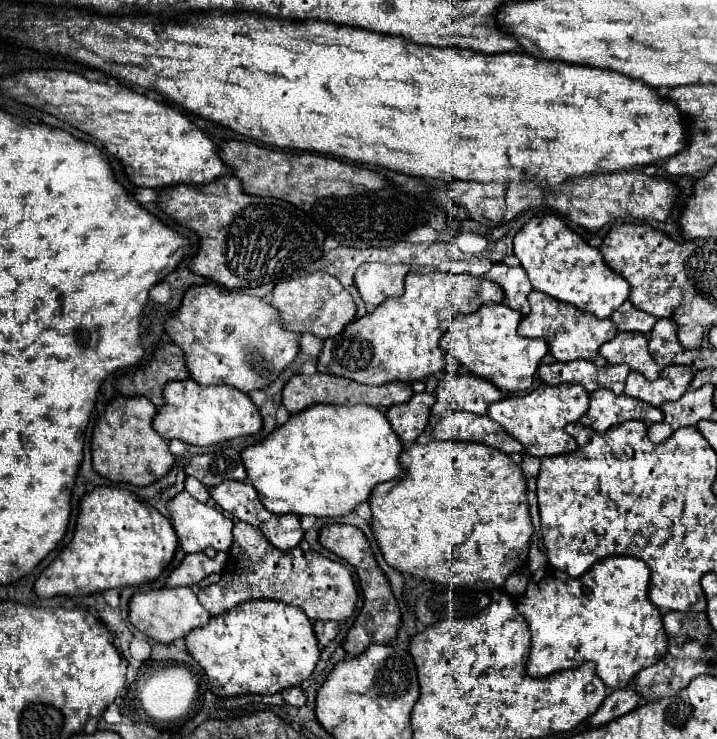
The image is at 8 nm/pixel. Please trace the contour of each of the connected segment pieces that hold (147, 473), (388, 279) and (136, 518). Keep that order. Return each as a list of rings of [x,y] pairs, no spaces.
[[[118,395],[110,401],[110,405],[106,407],[106,413],[98,419],[98,423],[94,427],[94,435],[92,435],[92,463],[94,463],[94,469],[98,471],[98,475],[102,475],[110,481],[122,481],[122,483],[130,483],[136,487],[146,487],[146,485],[152,485],[154,481],[162,479],[172,469],[174,455],[168,449],[168,441],[162,439],[152,427],[156,413],[158,413],[158,407],[146,397]]]
[[[364,263],[356,275],[354,283],[366,305],[376,307],[386,297],[400,297],[404,287],[404,277],[410,265],[384,265],[384,263]]]
[[[96,487],[80,501],[80,517],[70,545],[34,583],[38,597],[94,595],[112,587],[152,583],[170,565],[178,537],[168,517],[118,487]]]

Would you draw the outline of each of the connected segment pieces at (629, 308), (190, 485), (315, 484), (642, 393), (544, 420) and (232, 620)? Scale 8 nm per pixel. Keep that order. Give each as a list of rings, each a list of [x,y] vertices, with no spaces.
[[[624,301],[622,307],[612,313],[612,321],[616,323],[618,331],[640,331],[646,335],[652,331],[656,317],[644,311],[638,311],[630,301]]]
[[[188,477],[186,479],[186,491],[194,497],[194,499],[198,499],[198,501],[202,501],[202,503],[206,503],[208,499],[210,499],[210,493],[208,493],[208,487],[204,487],[198,479],[194,479],[194,477]]]
[[[312,405],[302,413],[290,415],[290,421],[278,427],[262,443],[246,447],[242,461],[250,483],[258,491],[262,505],[274,513],[314,515],[314,517],[344,517],[356,505],[368,501],[378,483],[402,475],[400,467],[402,441],[392,431],[386,415],[370,405]]]
[[[668,365],[660,373],[660,379],[654,383],[646,381],[640,373],[632,373],[630,379],[626,381],[626,393],[630,397],[642,399],[658,407],[664,401],[680,399],[688,391],[692,377],[694,377],[694,369],[684,365]]]
[[[540,385],[528,395],[520,397],[508,397],[500,403],[494,403],[488,409],[488,417],[496,423],[500,423],[508,435],[512,435],[516,441],[522,443],[524,451],[532,457],[548,457],[558,455],[570,445],[570,435],[564,431],[564,427],[570,421],[578,421],[588,411],[590,397],[580,385]]]
[[[248,601],[226,615],[212,617],[206,627],[194,629],[186,635],[188,653],[212,679],[212,691],[218,697],[238,697],[246,693],[278,693],[288,687],[304,683],[320,661],[320,649],[312,631],[312,621],[300,607],[284,605],[282,601]]]

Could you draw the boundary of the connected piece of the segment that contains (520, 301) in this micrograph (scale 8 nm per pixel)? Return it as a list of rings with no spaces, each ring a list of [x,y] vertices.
[[[494,263],[494,267],[484,275],[488,281],[494,281],[502,287],[504,291],[504,303],[516,311],[526,311],[528,305],[528,293],[532,291],[530,279],[526,275],[526,271],[516,265],[506,265],[506,263]]]

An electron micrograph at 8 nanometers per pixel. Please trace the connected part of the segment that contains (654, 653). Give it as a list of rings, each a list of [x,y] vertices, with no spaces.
[[[636,557],[600,559],[580,579],[572,579],[554,567],[538,569],[530,579],[524,601],[516,601],[516,609],[526,617],[532,633],[526,673],[542,679],[592,661],[596,675],[608,689],[626,689],[638,671],[656,663],[668,649],[662,613],[650,603],[648,585],[650,569]]]

